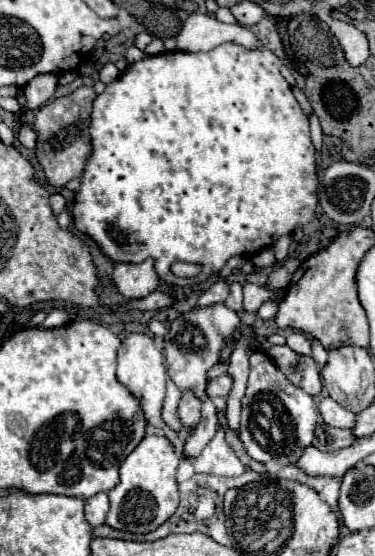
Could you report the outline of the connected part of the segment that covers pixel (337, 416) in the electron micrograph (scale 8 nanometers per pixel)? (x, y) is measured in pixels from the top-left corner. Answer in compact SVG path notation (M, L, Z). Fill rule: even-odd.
M322 398L320 400L320 414L326 424L338 426L338 428L354 428L356 414L346 410L342 404L334 402L332 398Z

